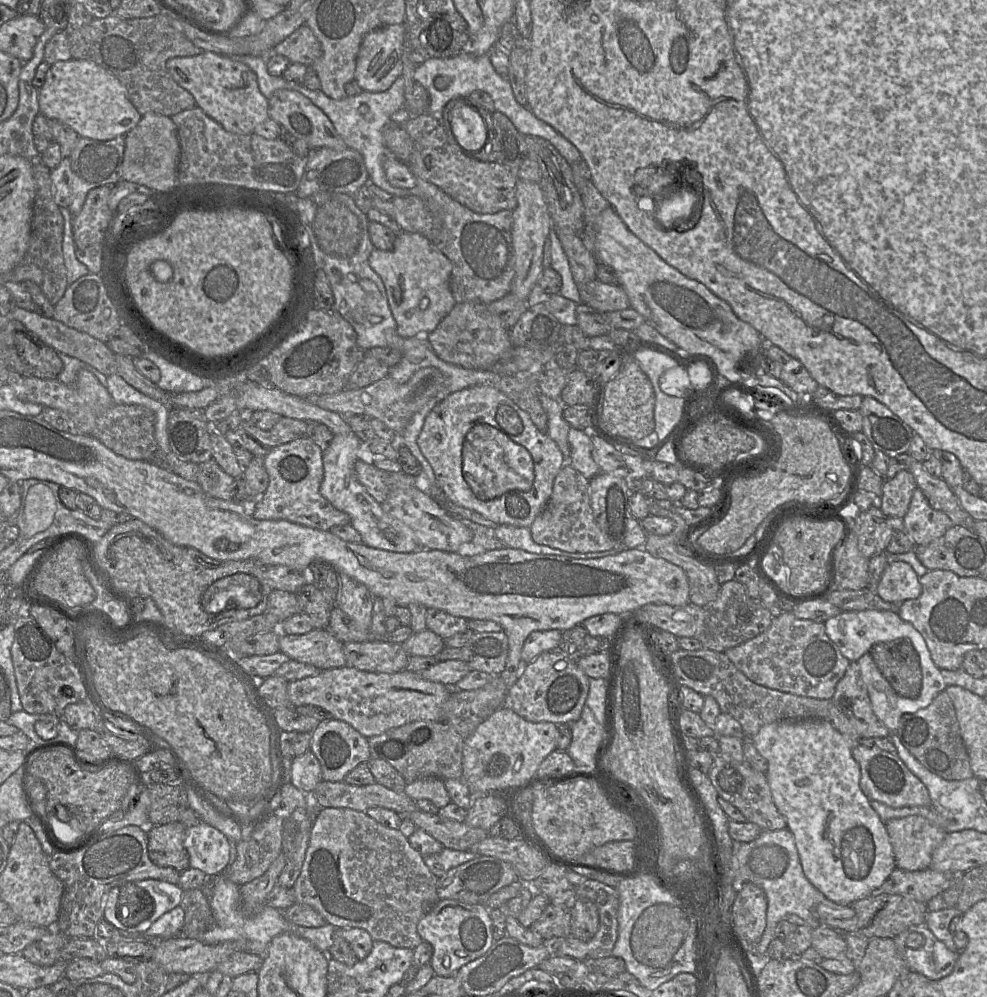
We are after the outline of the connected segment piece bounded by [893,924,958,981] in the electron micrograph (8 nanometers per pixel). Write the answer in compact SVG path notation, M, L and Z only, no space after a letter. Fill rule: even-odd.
M926 924L912 925L893 939L907 970L922 974L933 981L949 975L958 959L958 955L938 940ZM910 933L923 935L924 942L920 948L911 949L906 945Z

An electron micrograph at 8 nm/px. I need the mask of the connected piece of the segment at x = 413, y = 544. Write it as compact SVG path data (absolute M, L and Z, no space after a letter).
M353 431L347 435L334 435L330 446L323 452L324 478L320 493L334 508L350 516L350 524L360 533L363 544L396 553L414 552L420 549L414 532L403 522L384 512L381 504L356 477L355 464L358 460L373 464L375 459L374 454L367 454L367 448L363 451L361 440Z

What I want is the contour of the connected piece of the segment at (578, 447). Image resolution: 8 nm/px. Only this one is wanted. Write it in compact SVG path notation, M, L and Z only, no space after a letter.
M570 427L568 442L570 445L570 466L579 471L589 481L601 471L592 457L592 430L583 431Z

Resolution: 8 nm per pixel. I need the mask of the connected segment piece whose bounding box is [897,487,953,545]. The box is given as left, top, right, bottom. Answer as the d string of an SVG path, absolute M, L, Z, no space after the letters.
M920 488L914 490L908 510L904 517L897 522L913 541L914 545L926 545L938 539L953 525L952 520L944 512L933 509Z

